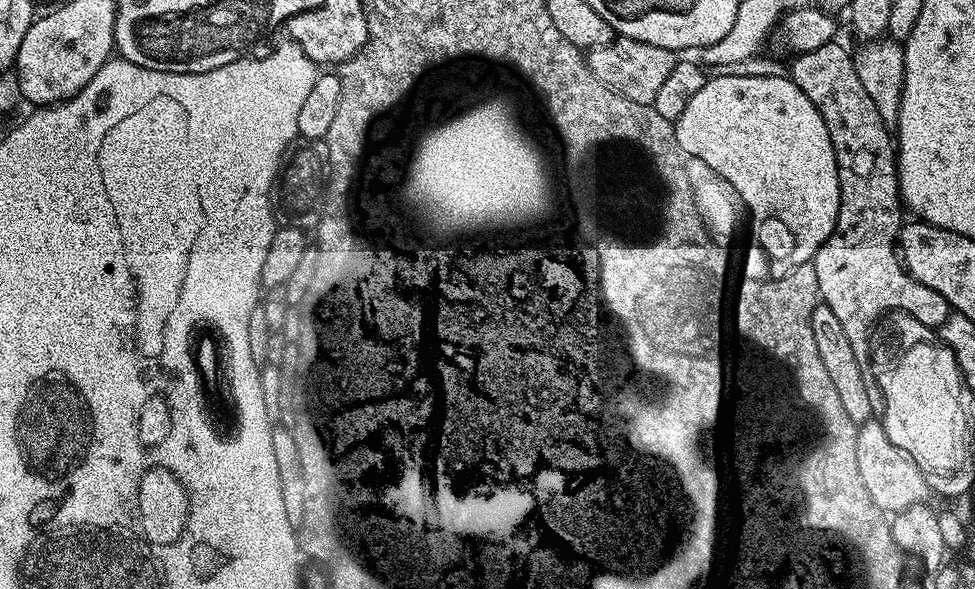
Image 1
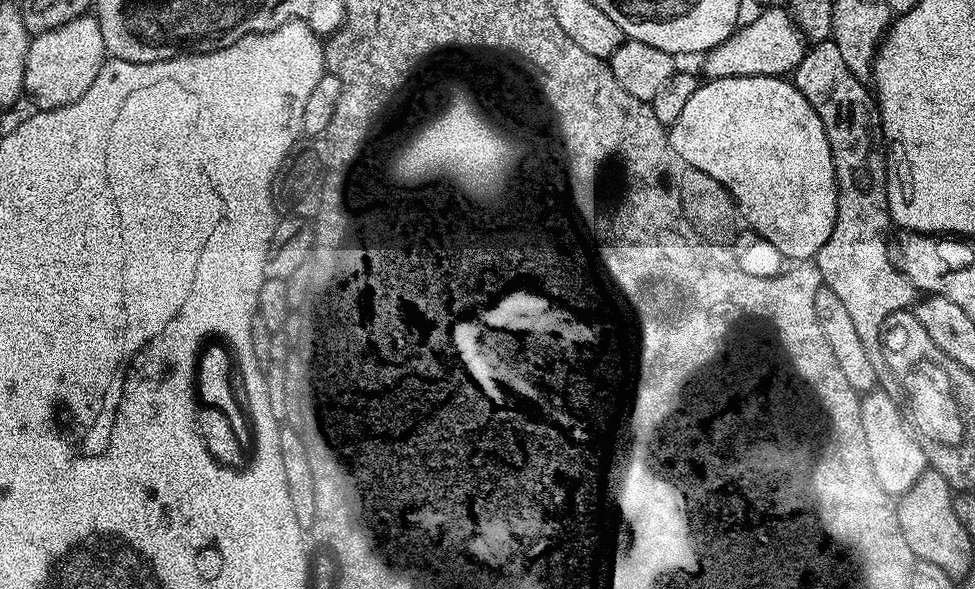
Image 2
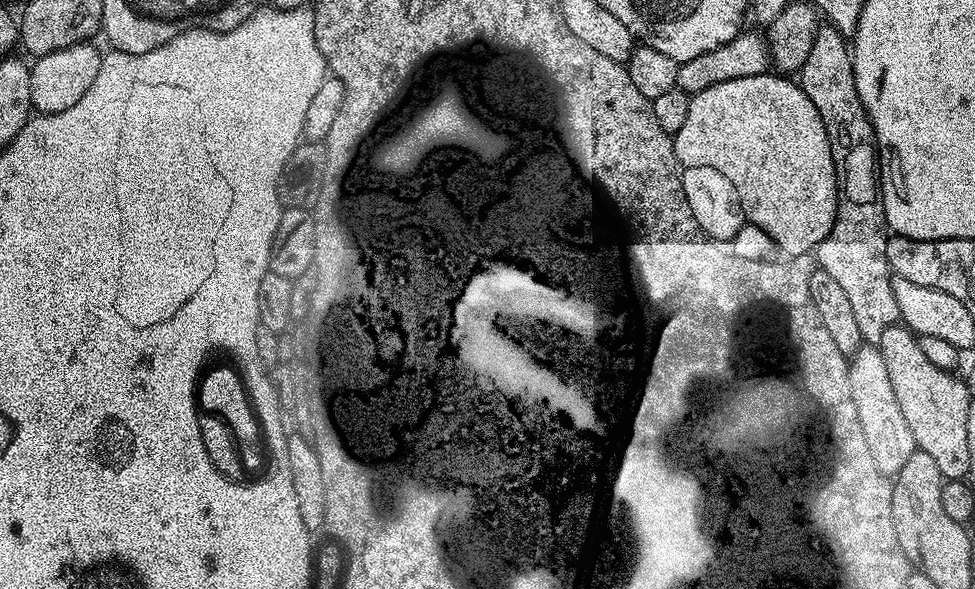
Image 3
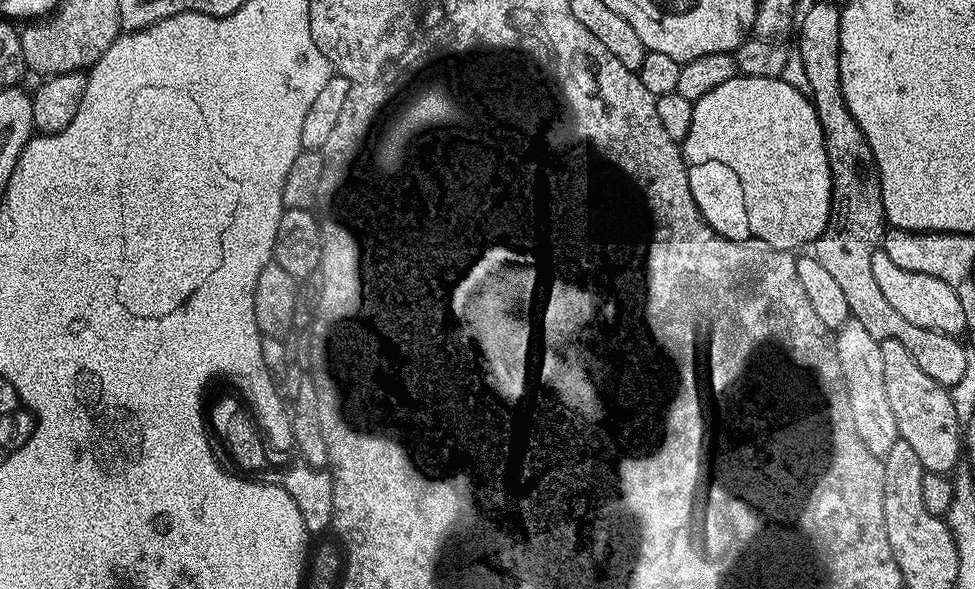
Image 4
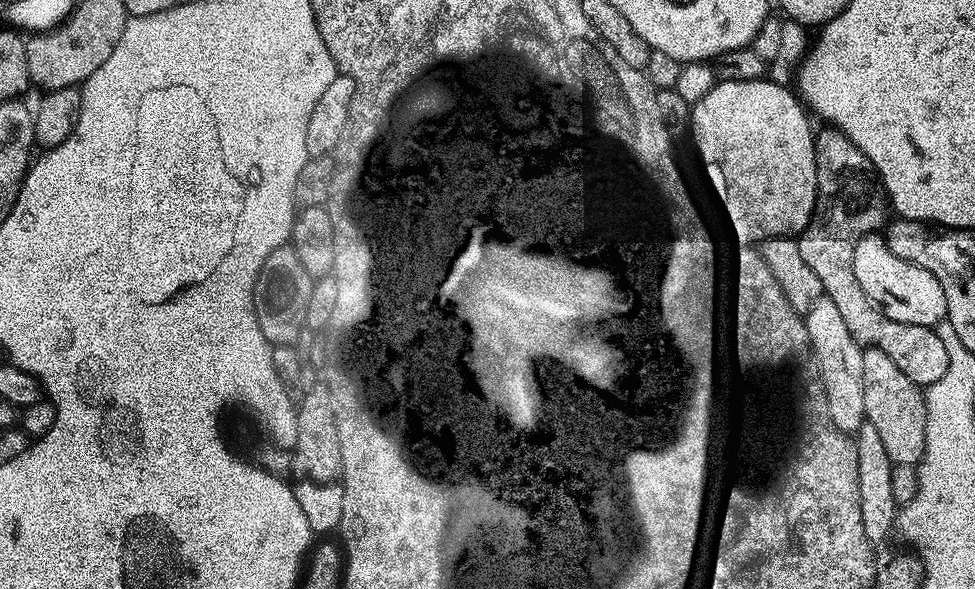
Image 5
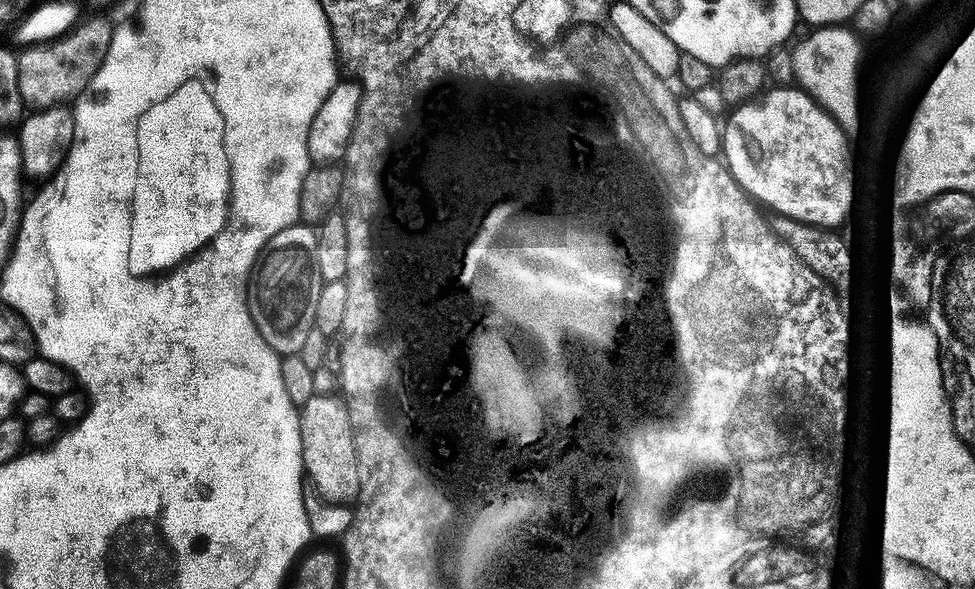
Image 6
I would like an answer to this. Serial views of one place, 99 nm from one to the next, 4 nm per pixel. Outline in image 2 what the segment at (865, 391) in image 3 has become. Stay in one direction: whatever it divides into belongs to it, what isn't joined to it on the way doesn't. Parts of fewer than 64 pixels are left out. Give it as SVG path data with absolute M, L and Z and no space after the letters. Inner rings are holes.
M873 390L860 400L862 431L866 436L872 474L882 486L885 494L899 498L914 486L914 482L926 469L922 446L913 435L905 413L880 390ZM901 410L901 413L900 413Z

